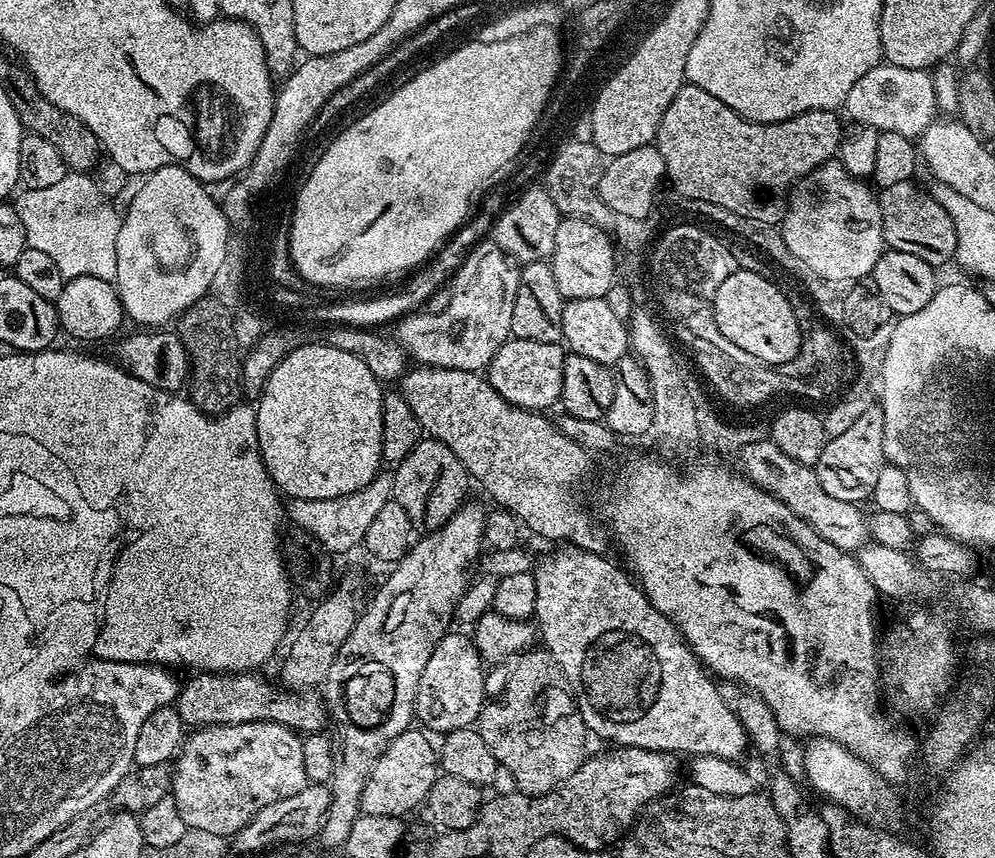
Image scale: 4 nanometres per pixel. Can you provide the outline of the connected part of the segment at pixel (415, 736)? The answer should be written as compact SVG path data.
M413 726L389 742L382 758L374 762L374 770L370 770L366 786L362 786L360 811L363 815L404 818L407 812L414 811L419 804L421 807L427 801L438 775L438 748L428 739L427 731Z

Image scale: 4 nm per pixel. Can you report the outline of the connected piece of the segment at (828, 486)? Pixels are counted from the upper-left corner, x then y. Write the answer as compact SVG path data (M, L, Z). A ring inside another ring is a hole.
M872 402L861 416L843 434L831 437L822 450L822 458L818 458L814 469L823 489L831 497L859 505L867 501L874 490L874 481L885 464L884 447L884 415L879 403Z

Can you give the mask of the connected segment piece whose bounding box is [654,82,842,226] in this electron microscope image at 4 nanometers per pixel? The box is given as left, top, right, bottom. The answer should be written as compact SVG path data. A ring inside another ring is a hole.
M685 82L678 90L678 94L674 94L674 102L670 102L670 106L666 106L666 114L662 114L662 122L658 126L654 146L658 150L658 154L662 154L662 162L666 162L664 174L667 183L676 187L678 195L685 196L688 200L701 200L704 204L713 204L716 208L725 208L726 211L733 212L736 216L741 216L746 222L758 221L776 226L781 223L782 213L786 207L786 197L789 195L793 185L803 180L808 173L813 172L819 164L826 163L839 153L842 123L840 124L840 120L836 116L839 115L835 111L810 110L806 114L786 118L777 124L759 124L753 120L747 120L734 110L730 110L730 106L726 106L726 102L718 102L718 98L714 98L714 94L706 94L706 90Z

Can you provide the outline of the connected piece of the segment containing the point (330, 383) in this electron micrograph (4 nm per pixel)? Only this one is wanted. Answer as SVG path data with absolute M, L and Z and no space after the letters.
M305 342L288 352L280 359L278 366L270 374L270 378L264 383L264 390L255 405L257 414L257 434L256 447L259 456L263 458L266 470L270 474L272 483L285 497L294 500L313 500L314 498L342 498L348 494L354 494L362 490L378 473L382 470L382 402L384 392L382 391L381 381L370 374L368 367L354 354L346 354L346 350L334 350L326 342L311 344Z

